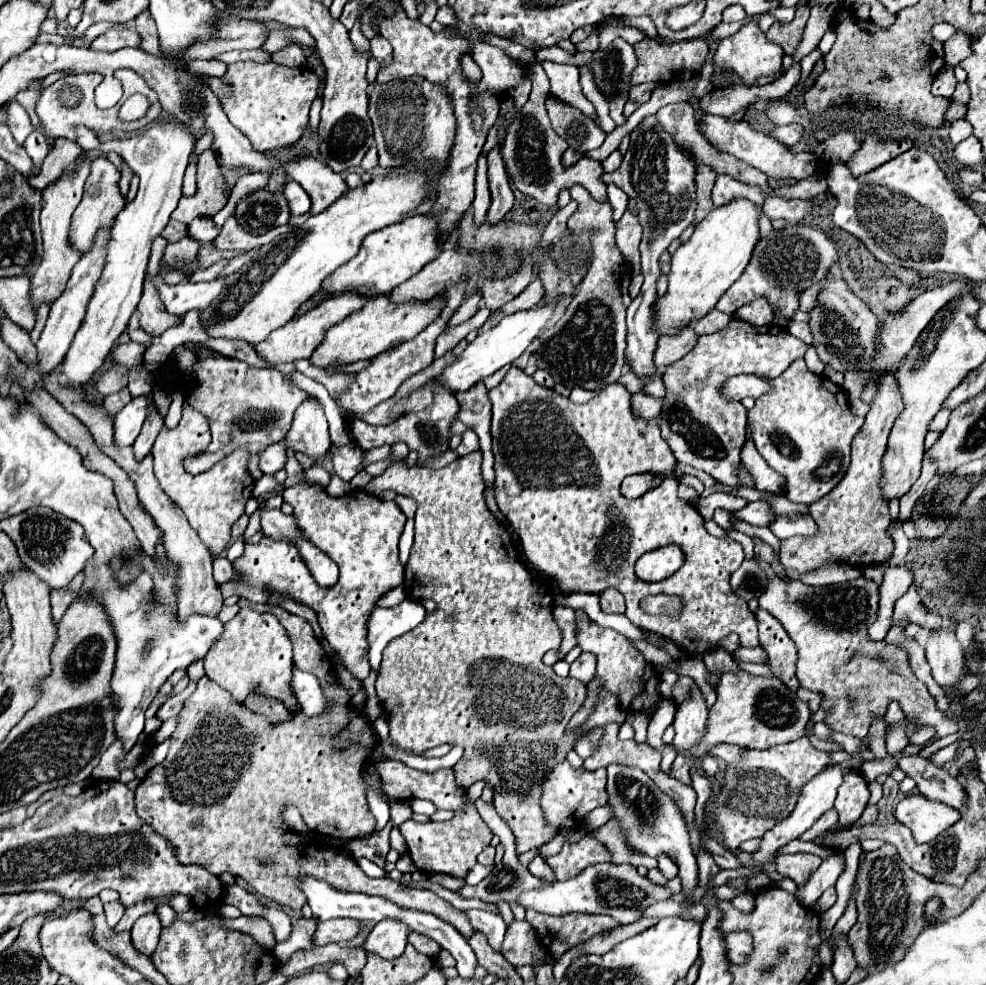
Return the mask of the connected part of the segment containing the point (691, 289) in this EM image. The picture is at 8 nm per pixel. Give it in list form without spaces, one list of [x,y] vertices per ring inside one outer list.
[[[735,199],[713,209],[701,223],[697,223],[689,241],[671,255],[667,293],[655,301],[655,331],[659,335],[677,335],[689,323],[703,319],[739,275],[743,275],[759,239],[757,217],[761,211],[759,205],[753,205],[747,199]]]

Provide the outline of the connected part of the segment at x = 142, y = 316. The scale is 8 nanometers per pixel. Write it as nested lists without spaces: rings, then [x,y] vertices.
[[[151,275],[145,277],[145,287],[143,287],[143,297],[139,301],[139,323],[143,327],[143,331],[147,331],[153,337],[159,337],[167,327],[175,327],[181,325],[181,317],[177,315],[169,315],[163,309],[163,301],[159,299],[157,287],[151,281]]]

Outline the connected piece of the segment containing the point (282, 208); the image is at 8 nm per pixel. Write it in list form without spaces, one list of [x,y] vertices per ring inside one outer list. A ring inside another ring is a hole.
[[[263,187],[237,203],[235,219],[249,233],[261,235],[273,227],[285,225],[291,219],[291,213],[283,191],[271,193],[267,187]]]

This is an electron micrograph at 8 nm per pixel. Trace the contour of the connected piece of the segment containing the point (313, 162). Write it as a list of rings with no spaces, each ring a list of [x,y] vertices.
[[[301,157],[301,159],[289,161],[285,171],[311,197],[313,215],[321,213],[331,203],[335,203],[343,193],[347,193],[343,175],[331,171],[323,161],[319,161],[315,157]]]

